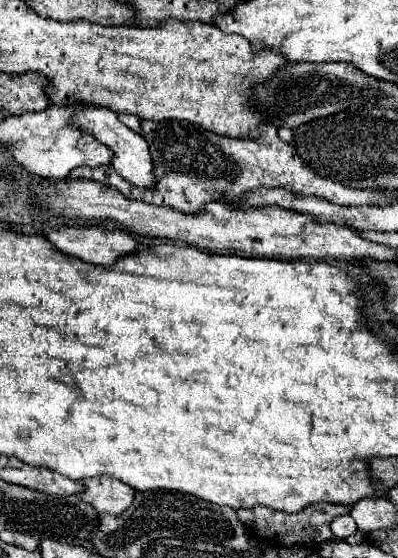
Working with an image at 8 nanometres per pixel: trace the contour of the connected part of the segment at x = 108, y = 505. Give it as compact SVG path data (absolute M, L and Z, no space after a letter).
M96 476L82 480L84 490L78 494L84 502L92 504L98 514L122 514L134 498L134 488L112 478L112 476Z

